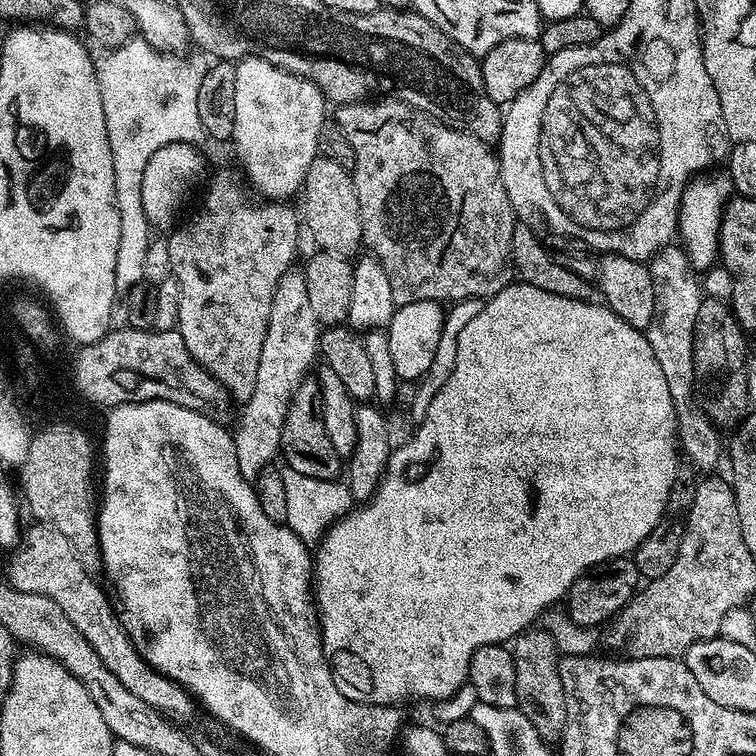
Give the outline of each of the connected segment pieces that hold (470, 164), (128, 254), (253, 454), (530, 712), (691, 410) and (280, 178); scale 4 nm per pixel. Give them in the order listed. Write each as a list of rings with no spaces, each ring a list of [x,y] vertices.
[[[380,98],[372,102],[357,102],[339,105],[335,109],[334,123],[342,130],[342,134],[354,146],[356,167],[352,181],[358,194],[358,210],[362,218],[363,247],[371,255],[382,262],[386,270],[386,278],[390,278],[390,290],[394,290],[397,305],[409,304],[415,300],[434,300],[437,302],[459,302],[461,300],[487,301],[489,296],[498,294],[506,285],[513,283],[514,269],[512,267],[512,239],[518,223],[518,217],[512,208],[510,198],[506,194],[506,186],[502,182],[500,162],[495,151],[492,152],[487,143],[474,138],[469,132],[459,132],[456,128],[448,128],[439,124],[424,112],[411,108],[400,100]]]
[[[132,44],[105,51],[96,64],[98,90],[102,94],[102,114],[106,114],[106,138],[110,138],[110,158],[114,158],[114,198],[118,206],[118,258],[114,258],[114,282],[117,293],[124,294],[136,283],[145,281],[142,269],[146,250],[154,239],[154,229],[142,208],[142,176],[147,162],[167,144],[184,143],[195,146],[206,140],[202,121],[198,118],[198,86],[202,68],[183,64],[179,55],[145,47],[140,64],[132,64]]]
[[[303,271],[285,272],[272,299],[268,333],[258,362],[258,382],[254,382],[254,394],[243,401],[241,408],[244,409],[241,412],[239,409],[240,429],[232,432],[238,470],[242,470],[242,478],[249,482],[255,481],[261,470],[269,467],[275,456],[277,459],[281,455],[282,426],[288,417],[288,407],[292,404],[292,395],[305,379],[308,367],[317,363],[321,331],[322,325],[308,305]]]
[[[548,630],[536,631],[521,632],[511,645],[516,707],[530,720],[543,740],[556,742],[566,726],[566,698],[560,681],[560,661],[552,634]]]
[[[676,242],[667,244],[657,256],[652,257],[648,264],[648,273],[654,282],[656,319],[646,330],[646,335],[658,366],[662,366],[662,378],[666,378],[666,386],[670,386],[670,398],[676,407],[678,444],[683,455],[684,452],[688,455],[689,462],[708,474],[715,469],[712,467],[719,462],[720,456],[722,460],[722,432],[700,409],[695,397],[694,322],[698,318],[698,306],[702,299],[702,280],[697,269],[692,267],[683,247]]]
[[[246,56],[243,57],[236,64],[236,74],[237,77],[235,79],[235,103],[234,103],[234,126],[233,126],[233,134],[231,137],[231,143],[236,143],[236,156],[240,159],[239,167],[241,169],[248,168],[248,176],[246,172],[246,180],[249,185],[253,184],[254,187],[257,188],[258,191],[261,192],[261,197],[267,198],[272,202],[280,202],[285,198],[292,198],[288,196],[292,196],[301,191],[304,179],[306,178],[306,170],[310,170],[310,162],[314,162],[314,158],[319,153],[320,150],[320,132],[324,129],[326,123],[326,117],[324,117],[324,106],[326,107],[326,99],[320,93],[320,88],[314,82],[310,82],[306,78],[302,78],[301,76],[295,76],[294,74],[290,74],[286,70],[282,70],[278,66],[274,66],[270,62],[266,62],[261,56]]]

